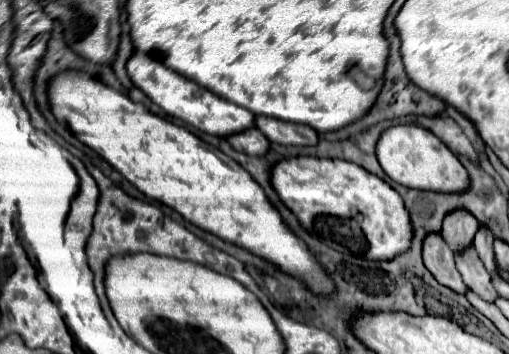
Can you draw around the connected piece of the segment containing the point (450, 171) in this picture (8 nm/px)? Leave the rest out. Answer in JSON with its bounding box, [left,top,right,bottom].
[376,126,470,194]

